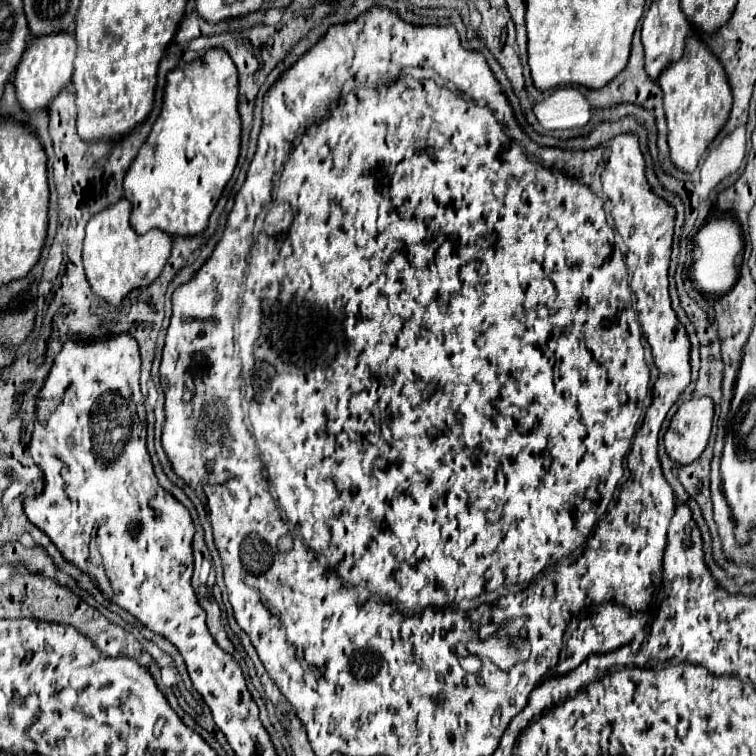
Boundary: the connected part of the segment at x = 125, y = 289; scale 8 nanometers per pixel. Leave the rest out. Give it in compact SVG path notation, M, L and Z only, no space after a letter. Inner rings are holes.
M121 198L117 204L95 214L85 226L83 268L87 282L99 298L113 306L117 306L133 288L149 286L161 274L171 252L171 236L167 232L155 228L147 234L137 234L129 224L129 216L131 204Z

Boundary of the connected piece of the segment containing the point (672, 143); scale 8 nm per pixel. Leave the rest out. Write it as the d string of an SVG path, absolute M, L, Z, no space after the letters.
M689 36L685 42L683 58L671 62L659 74L657 82L663 90L663 106L665 106L667 128L669 128L667 142L671 150L671 160L679 170L693 172L701 156L709 148L709 144L715 140L715 136L723 130L723 126L729 120L733 94L731 94L727 74L719 58L715 58L715 54L707 50L707 44L703 44L695 36Z

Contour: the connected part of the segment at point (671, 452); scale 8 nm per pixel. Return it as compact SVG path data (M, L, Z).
M695 398L685 402L673 416L671 426L665 434L667 456L677 464L695 462L709 442L711 424L713 424L711 398Z

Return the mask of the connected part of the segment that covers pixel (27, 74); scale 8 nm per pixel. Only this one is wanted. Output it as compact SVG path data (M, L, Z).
M63 32L35 36L31 40L31 44L23 52L23 58L15 70L15 80L13 80L17 90L17 100L25 112L47 108L49 102L55 98L55 94L59 94L59 90L71 82L75 52L77 52L75 36Z

